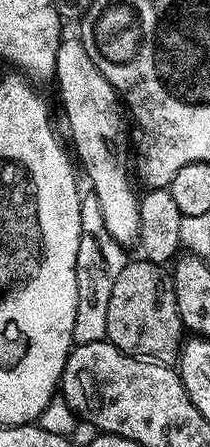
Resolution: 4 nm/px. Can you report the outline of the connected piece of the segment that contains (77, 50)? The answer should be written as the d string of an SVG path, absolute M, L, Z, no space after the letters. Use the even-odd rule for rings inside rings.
M63 37L60 41L56 49L53 82L58 83L58 99L62 102L62 111L70 126L70 139L74 142L73 154L84 175L86 170L86 175L94 186L91 187L92 194L100 201L100 213L104 213L104 225L108 225L108 233L112 233L117 243L137 244L140 233L140 195L139 192L134 192L131 172L130 175L126 172L128 115L119 92L108 85L100 69L92 65L92 57L88 57L88 49L84 49L81 38L78 37Z

